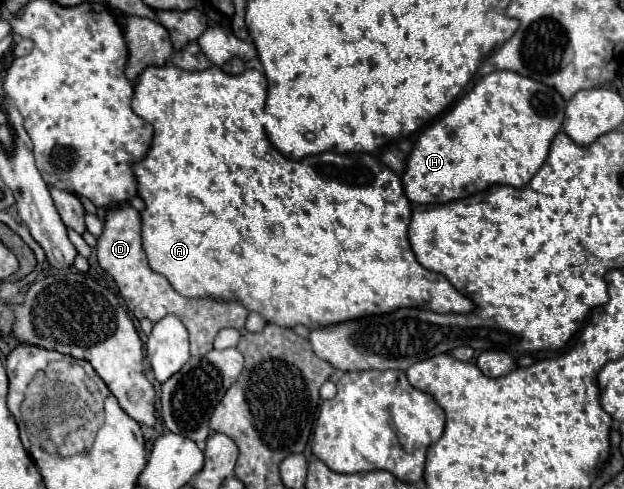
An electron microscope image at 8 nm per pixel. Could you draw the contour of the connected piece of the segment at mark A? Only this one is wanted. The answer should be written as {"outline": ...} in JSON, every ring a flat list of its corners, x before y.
{"outline":[[173,64,165,66,147,66,137,78,135,94,133,94,133,112,147,120,153,126,153,142,149,152,141,162,135,162,133,174,137,180,137,194,145,202,141,210,141,240,143,250,149,258,149,266,153,272,163,274,171,286,189,298,213,298,223,302,241,302,249,312,257,312,265,316,271,324,293,328,303,324,307,328,329,326,337,322,345,322,351,318,361,318,369,314,387,314,401,306,413,308,427,308,433,312,455,312,467,314,473,310,473,302,457,292,451,282,427,268,423,268,409,246,407,228,411,220,411,202,405,198,401,190,401,178,387,168,379,158,371,154,337,154,337,152,323,152,315,156,307,156,303,160,289,160,285,158,267,138,265,128,261,124,263,110,267,100,267,80,259,70,245,70,237,76,225,74,219,66,211,66,201,72,181,70]]}

